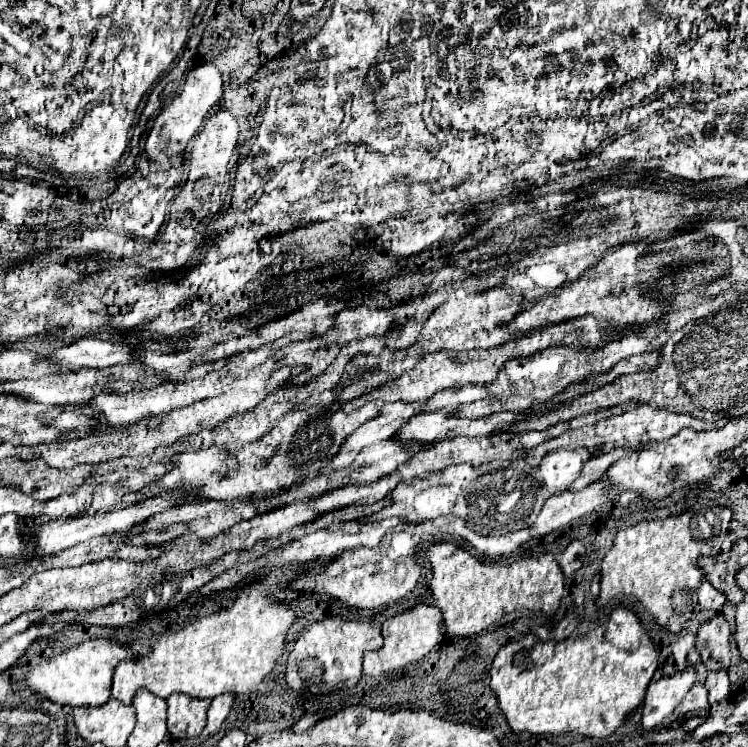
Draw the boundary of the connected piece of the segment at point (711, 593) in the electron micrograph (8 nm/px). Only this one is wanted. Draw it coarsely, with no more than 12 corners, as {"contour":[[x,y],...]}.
{"contour":[[707,580],[697,590],[703,610],[721,610],[725,596]]}

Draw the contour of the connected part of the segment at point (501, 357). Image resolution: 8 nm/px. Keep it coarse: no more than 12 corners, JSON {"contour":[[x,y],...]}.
{"contour":[[499,346],[441,350],[359,402],[427,402],[435,392],[491,384],[511,358]]}

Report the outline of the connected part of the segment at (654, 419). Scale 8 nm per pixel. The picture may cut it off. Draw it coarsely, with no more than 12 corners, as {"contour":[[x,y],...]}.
{"contour":[[641,404],[567,430],[523,454],[529,464],[561,448],[645,448],[681,428],[709,430],[687,414]]}

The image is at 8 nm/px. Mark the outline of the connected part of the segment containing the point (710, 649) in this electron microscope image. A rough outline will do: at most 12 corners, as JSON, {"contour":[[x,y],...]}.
{"contour":[[721,614],[699,626],[695,648],[707,670],[729,668],[731,628]]}

